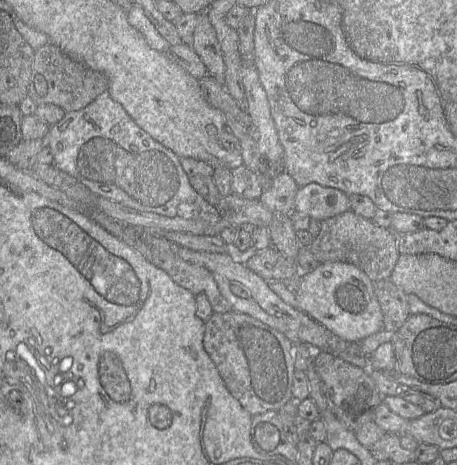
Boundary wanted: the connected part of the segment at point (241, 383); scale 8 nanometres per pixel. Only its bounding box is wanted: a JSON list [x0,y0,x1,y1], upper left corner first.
[203,312,293,416]

